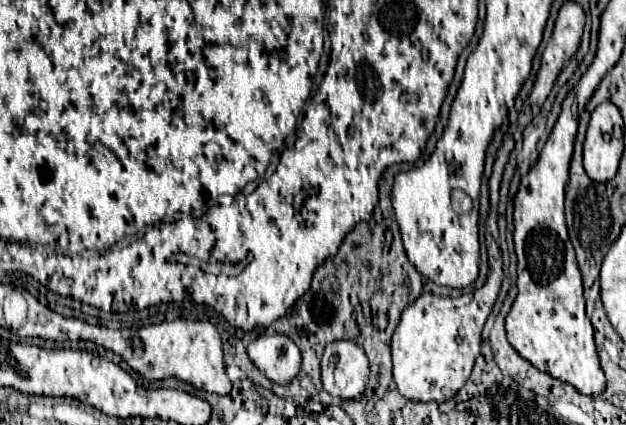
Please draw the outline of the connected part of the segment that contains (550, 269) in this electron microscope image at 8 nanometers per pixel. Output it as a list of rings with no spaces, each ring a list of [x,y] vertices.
[[[569,99],[563,101],[563,109],[553,125],[553,131],[543,151],[539,153],[539,159],[529,169],[529,173],[523,175],[515,195],[513,241],[517,253],[517,299],[505,319],[505,327],[507,327],[507,339],[513,345],[513,349],[521,357],[531,361],[537,369],[553,375],[559,381],[571,383],[583,395],[599,395],[605,389],[605,375],[597,359],[593,327],[589,317],[585,315],[581,273],[577,267],[575,251],[569,241],[565,217],[563,217],[563,189],[569,179],[569,161],[573,155],[573,141],[577,133],[577,115],[571,113],[571,107],[567,107],[567,103]]]

